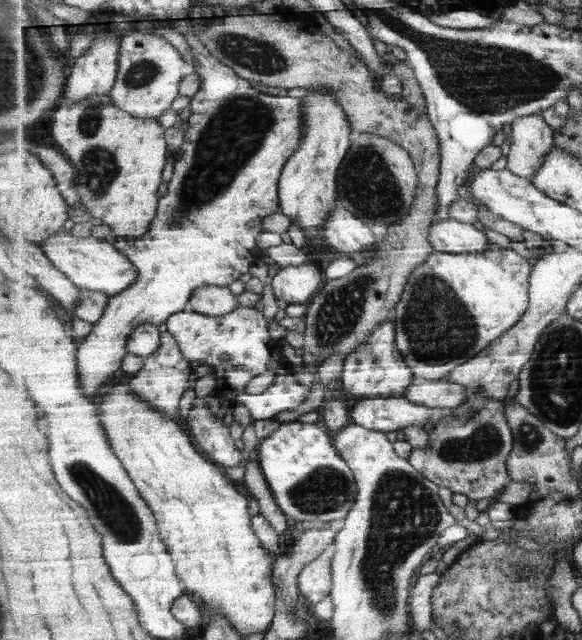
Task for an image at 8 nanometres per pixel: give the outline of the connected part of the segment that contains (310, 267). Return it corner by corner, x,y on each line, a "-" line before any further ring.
309,263
278,269
271,278
271,285
276,299
282,298
291,304
308,304
325,281
323,267

